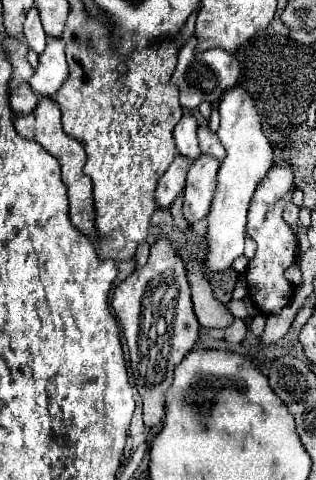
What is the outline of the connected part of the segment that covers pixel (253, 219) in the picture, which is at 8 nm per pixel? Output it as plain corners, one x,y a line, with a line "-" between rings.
274,153
268,173
258,183
258,187
252,195
250,211
248,211
248,225
246,225
246,233
258,245
254,259
250,259
250,263
246,267
246,289
248,289
248,297
254,301
254,305
266,315
278,313
282,307
286,307
290,303
290,299
294,295
294,287
284,277
284,269
296,261
298,241
296,241
296,235
292,233
292,229
282,219
282,211
288,205
294,189
296,189
294,175
292,175
292,167
290,167
286,153
280,153
280,155

